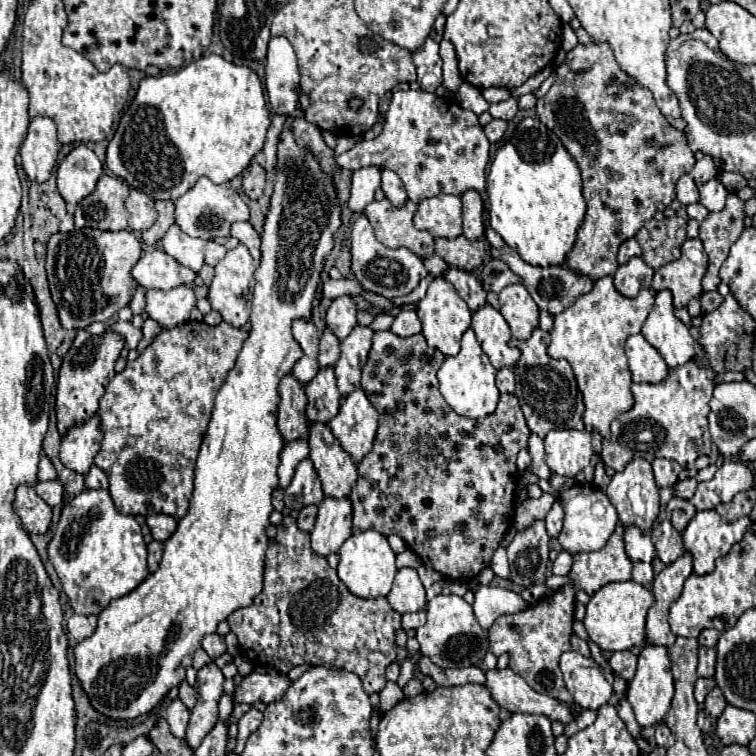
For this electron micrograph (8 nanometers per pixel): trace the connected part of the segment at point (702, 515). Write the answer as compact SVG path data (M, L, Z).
M697 511L683 531L685 549L693 557L693 573L707 575L715 567L715 559L729 553L733 543L741 541L751 519L741 517L735 523L729 523L719 517L717 511Z

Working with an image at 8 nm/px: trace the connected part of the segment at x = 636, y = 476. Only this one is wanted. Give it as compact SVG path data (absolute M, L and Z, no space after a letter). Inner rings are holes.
M635 457L627 467L625 471L621 473L615 473L611 477L611 483L607 485L605 489L609 501L613 503L613 507L617 509L619 513L619 519L625 527L639 527L643 533L647 533L657 515L659 515L659 489L655 485L655 479L653 479L653 469L651 469L651 463L647 463L645 459L641 457Z

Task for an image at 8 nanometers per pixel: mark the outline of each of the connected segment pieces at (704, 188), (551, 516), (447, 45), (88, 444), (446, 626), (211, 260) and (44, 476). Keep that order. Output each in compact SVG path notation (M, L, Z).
M711 179L707 183L703 183L699 187L701 199L699 203L703 203L707 207L707 211L721 211L725 207L725 199L729 195L729 191L723 187L723 183L719 179Z
M559 493L555 495L555 503L553 503L551 511L545 517L545 525L547 525L549 537L557 537L561 533L561 527L563 527L563 505L561 505Z
M443 39L441 41L441 51L439 51L441 59L443 59L443 87L455 95L459 85L463 83L461 75L459 75L459 69L457 69L457 57L455 57L455 49L453 49L453 43Z
M99 415L73 425L61 439L61 461L65 463L65 467L85 475L93 465L93 457L101 449L101 439L103 429Z
M435 595L429 601L427 623L417 629L417 641L421 645L421 653L443 669L481 665L485 653L489 651L487 631L481 629L471 605L459 595Z
M209 241L207 243L207 249L205 249L205 263L209 265L217 265L217 261L221 261L225 257L227 249L215 241Z
M41 455L41 463L39 463L39 481L49 481L49 479L57 479L57 471L53 467L53 463L49 461L47 455Z

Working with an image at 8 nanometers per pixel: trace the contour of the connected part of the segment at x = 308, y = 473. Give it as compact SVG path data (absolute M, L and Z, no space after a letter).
M303 459L293 475L293 481L289 483L289 487L285 489L285 507L289 509L301 509L305 505L319 505L323 501L323 491L321 491L321 483L317 479L317 473L313 469L311 459Z

